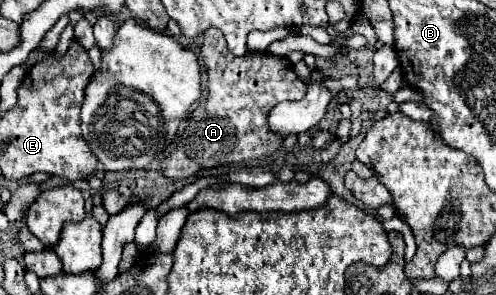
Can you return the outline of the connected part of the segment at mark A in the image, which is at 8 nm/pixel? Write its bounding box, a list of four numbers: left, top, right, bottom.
[161,28,307,182]

